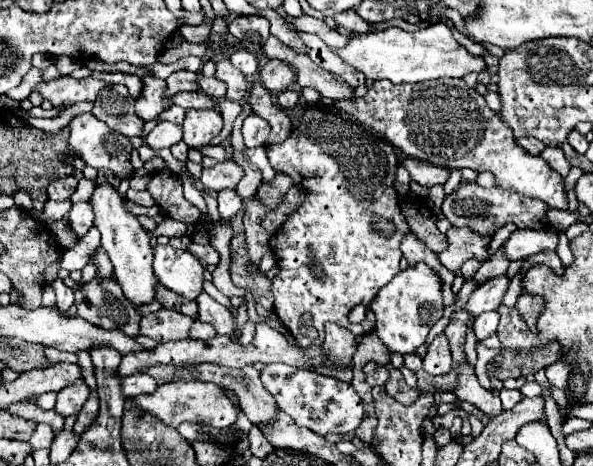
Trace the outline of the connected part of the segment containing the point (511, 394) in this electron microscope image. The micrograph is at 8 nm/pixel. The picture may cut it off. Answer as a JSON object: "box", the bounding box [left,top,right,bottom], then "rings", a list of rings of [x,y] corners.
{"box":[500,389,522,409],"rings":[[[502,389],[500,399],[502,399],[504,409],[512,409],[522,399],[522,393],[520,393],[520,389]]]}

